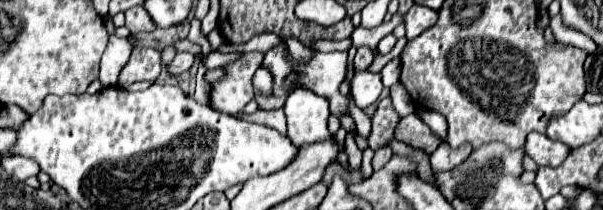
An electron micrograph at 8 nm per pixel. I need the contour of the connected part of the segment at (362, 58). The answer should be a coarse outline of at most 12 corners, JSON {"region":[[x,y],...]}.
{"region":[[359,47],[353,59],[355,69],[367,69],[375,59],[373,49]]}

